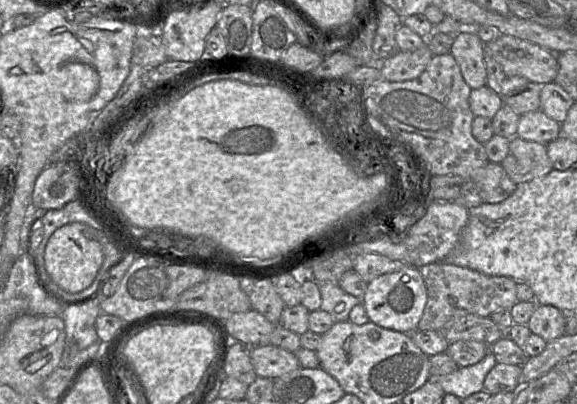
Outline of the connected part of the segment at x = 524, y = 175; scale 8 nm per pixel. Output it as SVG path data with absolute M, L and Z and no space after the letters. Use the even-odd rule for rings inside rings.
M517 135L511 138L508 154L500 164L516 184L544 176L553 169L547 144L528 141Z

